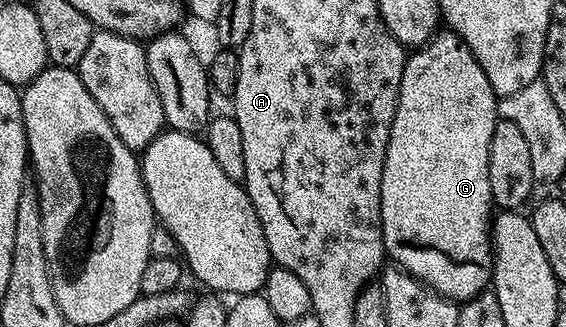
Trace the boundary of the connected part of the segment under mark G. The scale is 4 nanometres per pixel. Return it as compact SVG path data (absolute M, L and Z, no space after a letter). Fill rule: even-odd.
M451 29L441 30L432 36L423 47L413 50L407 56L400 82L400 96L396 102L396 112L392 118L392 128L388 138L388 148L382 169L382 189L380 190L380 224L384 230L384 250L393 264L399 265L409 275L416 276L435 294L449 301L467 301L474 299L489 286L494 262L492 245L492 224L494 222L494 204L490 189L490 137L494 137L498 96L478 61L470 53L468 46Z

